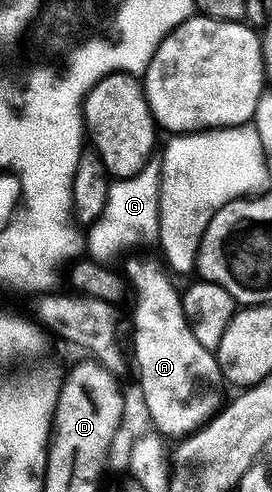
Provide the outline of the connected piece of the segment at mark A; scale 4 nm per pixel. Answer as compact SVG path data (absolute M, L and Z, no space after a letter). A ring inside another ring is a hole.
M132 258L125 264L124 270L128 273L128 276L126 275L127 281L132 281L132 290L136 293L136 307L132 310L132 358L136 361L137 372L140 373L140 394L144 397L144 406L148 409L148 414L152 417L153 424L157 426L153 427L155 427L161 435L167 436L169 439L171 439L170 437L176 438L175 440L183 439L185 436L199 430L213 414L221 409L222 401L220 402L220 394L212 387L218 384L221 385L222 375L220 373L220 366L216 362L215 353L206 348L202 348L202 344L198 344L198 339L194 337L194 332L190 328L190 324L184 315L184 300L181 291L179 289L176 291L176 286L171 282L173 279L170 277L165 263L160 260L155 262L152 258Z

